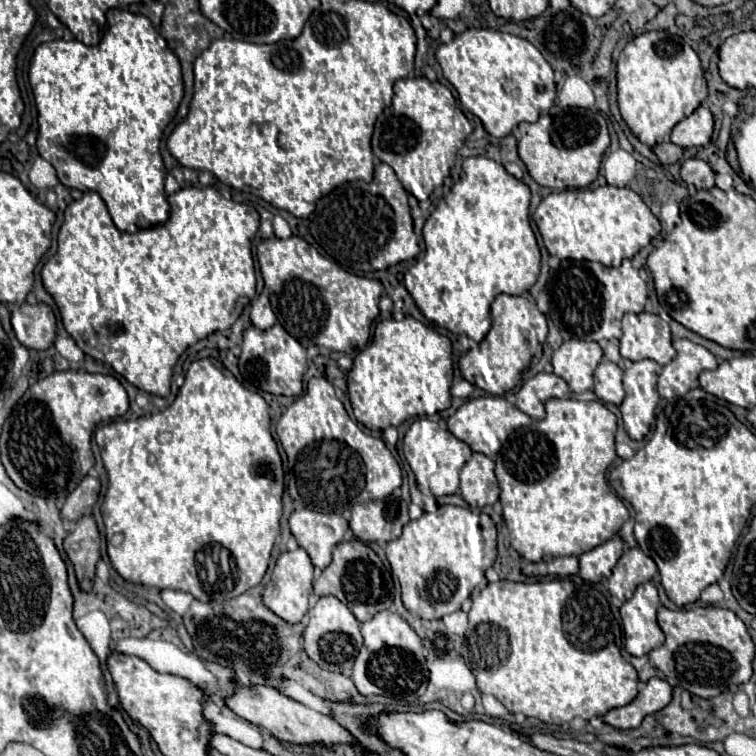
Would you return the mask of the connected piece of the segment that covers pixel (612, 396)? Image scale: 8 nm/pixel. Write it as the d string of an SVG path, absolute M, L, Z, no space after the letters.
M602 360L594 370L594 394L610 404L620 404L624 400L622 370L614 362Z

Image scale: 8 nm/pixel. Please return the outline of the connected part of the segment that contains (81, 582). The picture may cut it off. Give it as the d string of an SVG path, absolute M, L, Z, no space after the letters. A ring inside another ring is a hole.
M82 516L76 530L64 538L64 550L74 566L78 586L84 592L92 590L96 562L100 558L100 534L92 516Z

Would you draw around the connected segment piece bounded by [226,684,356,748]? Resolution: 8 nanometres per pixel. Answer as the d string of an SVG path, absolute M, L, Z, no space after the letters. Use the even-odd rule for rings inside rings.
M242 684L234 696L226 700L226 704L244 720L264 728L272 736L276 736L282 742L298 744L298 746L322 746L332 748L336 744L356 744L352 740L352 734L340 726L332 716L324 716L316 710L306 708L304 704L284 696L282 692L270 688L270 686L246 686Z

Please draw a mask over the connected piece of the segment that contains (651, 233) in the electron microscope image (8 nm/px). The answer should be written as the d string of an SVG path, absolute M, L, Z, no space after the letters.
M600 186L596 190L564 190L552 192L546 196L534 212L534 222L542 234L544 246L552 256L560 260L594 260L604 266L620 266L624 258L632 258L640 248L648 246L650 240L660 232L658 218L650 212L650 208L642 202L642 198L630 188L614 188L614 186Z

